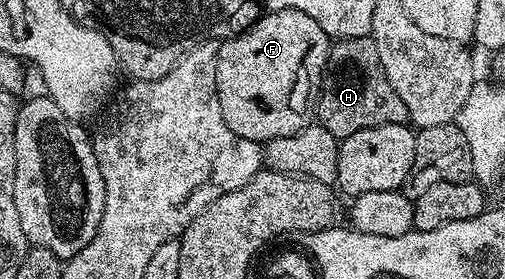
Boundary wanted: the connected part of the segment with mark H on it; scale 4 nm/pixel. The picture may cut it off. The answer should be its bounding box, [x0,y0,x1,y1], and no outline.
[314,36,409,139]

